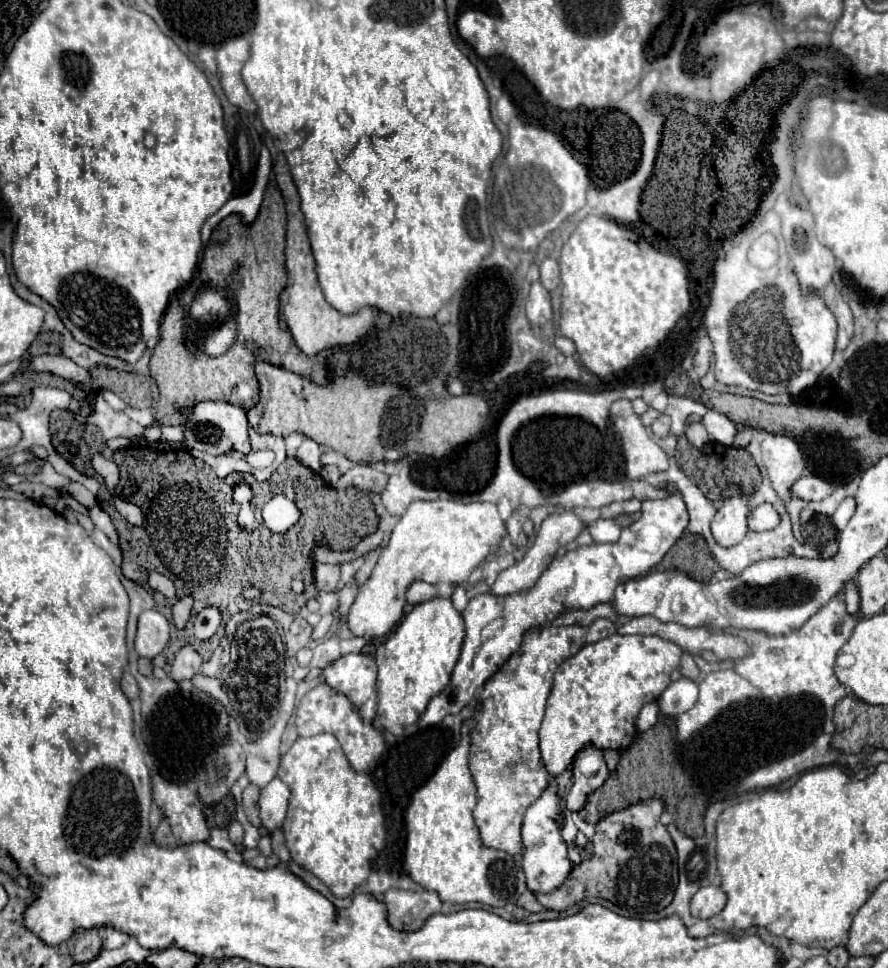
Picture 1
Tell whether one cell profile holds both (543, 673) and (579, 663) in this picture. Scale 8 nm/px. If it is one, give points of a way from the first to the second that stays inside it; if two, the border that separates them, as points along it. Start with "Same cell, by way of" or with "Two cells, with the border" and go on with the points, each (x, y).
Two cells, with the border (541, 753), (539, 731), (545, 716), (545, 707), (552, 689), (554, 674), (558, 666), (566, 658), (577, 654), (586, 644), (599, 642), (617, 633)

